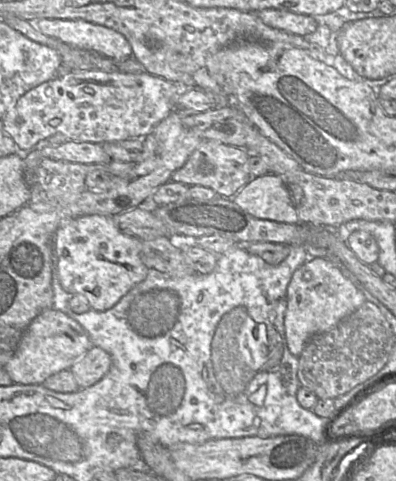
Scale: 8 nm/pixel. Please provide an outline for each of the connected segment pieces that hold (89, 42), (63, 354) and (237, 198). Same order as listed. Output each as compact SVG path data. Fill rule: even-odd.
M40 19L35 28L71 47L94 51L108 59L123 61L133 56L131 45L122 34L85 20Z
M46 309L26 328L5 370L15 384L40 385L49 376L70 369L92 346L89 336L78 322L59 310Z
M268 173L252 178L231 199L256 218L289 224L300 222L287 185L280 175Z

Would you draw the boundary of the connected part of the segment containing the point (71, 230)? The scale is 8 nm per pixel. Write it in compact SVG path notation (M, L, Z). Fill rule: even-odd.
M88 215L64 221L53 238L55 272L70 296L82 296L92 310L106 311L148 276L140 252L142 241L124 234L113 217Z

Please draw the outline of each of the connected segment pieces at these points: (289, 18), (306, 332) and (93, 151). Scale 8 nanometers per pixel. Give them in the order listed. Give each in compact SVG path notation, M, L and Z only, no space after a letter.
M264 9L253 13L256 13L270 27L302 37L313 33L318 27L318 23L310 15L277 9Z
M309 258L295 270L287 288L284 329L291 354L298 357L312 336L333 328L365 301L364 294L330 260Z
M69 141L58 147L40 146L43 156L57 161L80 164L108 164L111 157L106 153L103 144Z

